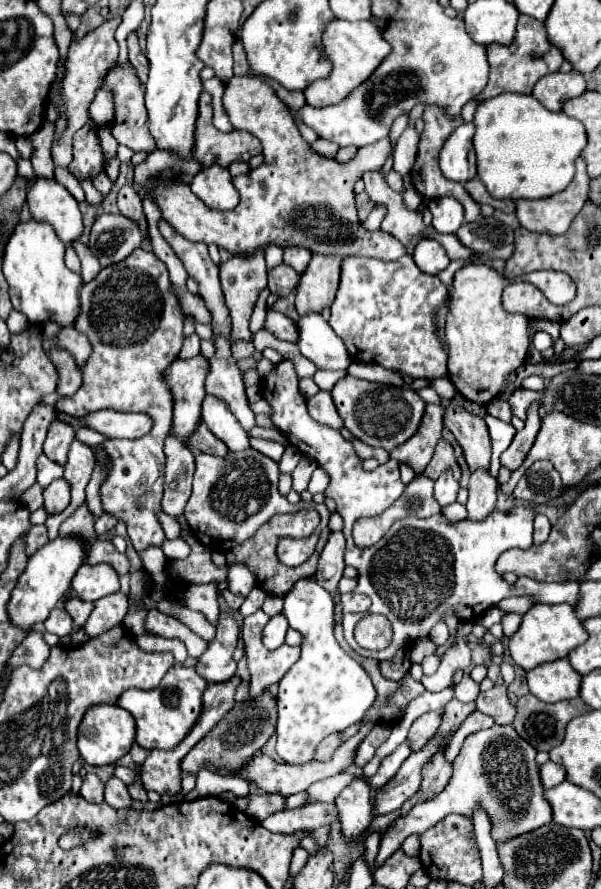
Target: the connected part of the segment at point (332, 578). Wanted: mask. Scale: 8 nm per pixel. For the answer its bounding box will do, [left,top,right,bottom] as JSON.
[317,531,345,624]

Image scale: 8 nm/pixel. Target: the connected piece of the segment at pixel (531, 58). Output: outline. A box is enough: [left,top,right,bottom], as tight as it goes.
[477,15,563,101]

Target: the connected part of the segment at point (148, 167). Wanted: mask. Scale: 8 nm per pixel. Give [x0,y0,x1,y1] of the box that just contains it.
[135,150,201,188]

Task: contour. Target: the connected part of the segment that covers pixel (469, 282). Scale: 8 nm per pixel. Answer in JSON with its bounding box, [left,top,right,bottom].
[445,265,527,405]

